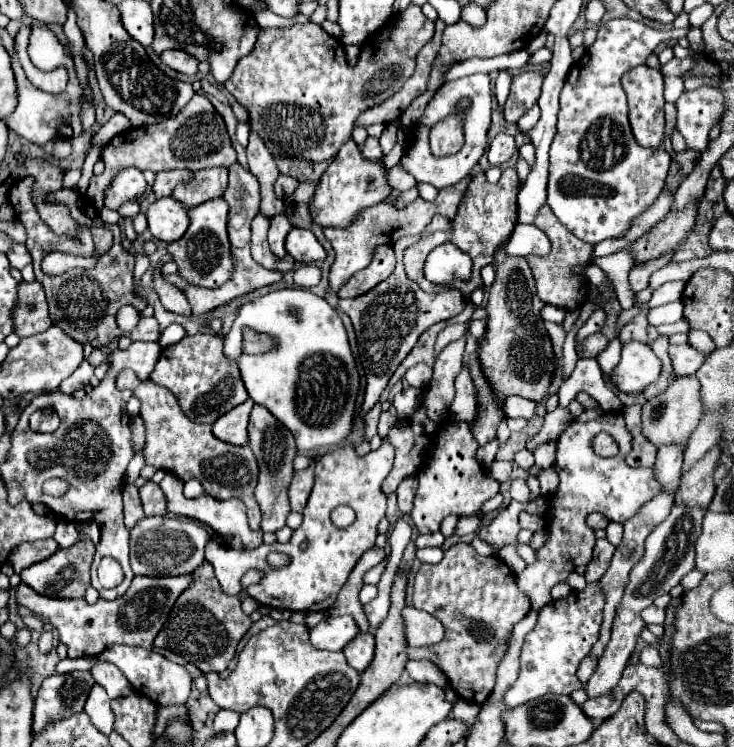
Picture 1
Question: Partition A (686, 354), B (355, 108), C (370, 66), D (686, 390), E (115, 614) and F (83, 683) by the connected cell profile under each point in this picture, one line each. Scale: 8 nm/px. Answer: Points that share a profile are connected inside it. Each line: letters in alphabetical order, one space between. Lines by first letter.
A
B C
D
E
F

